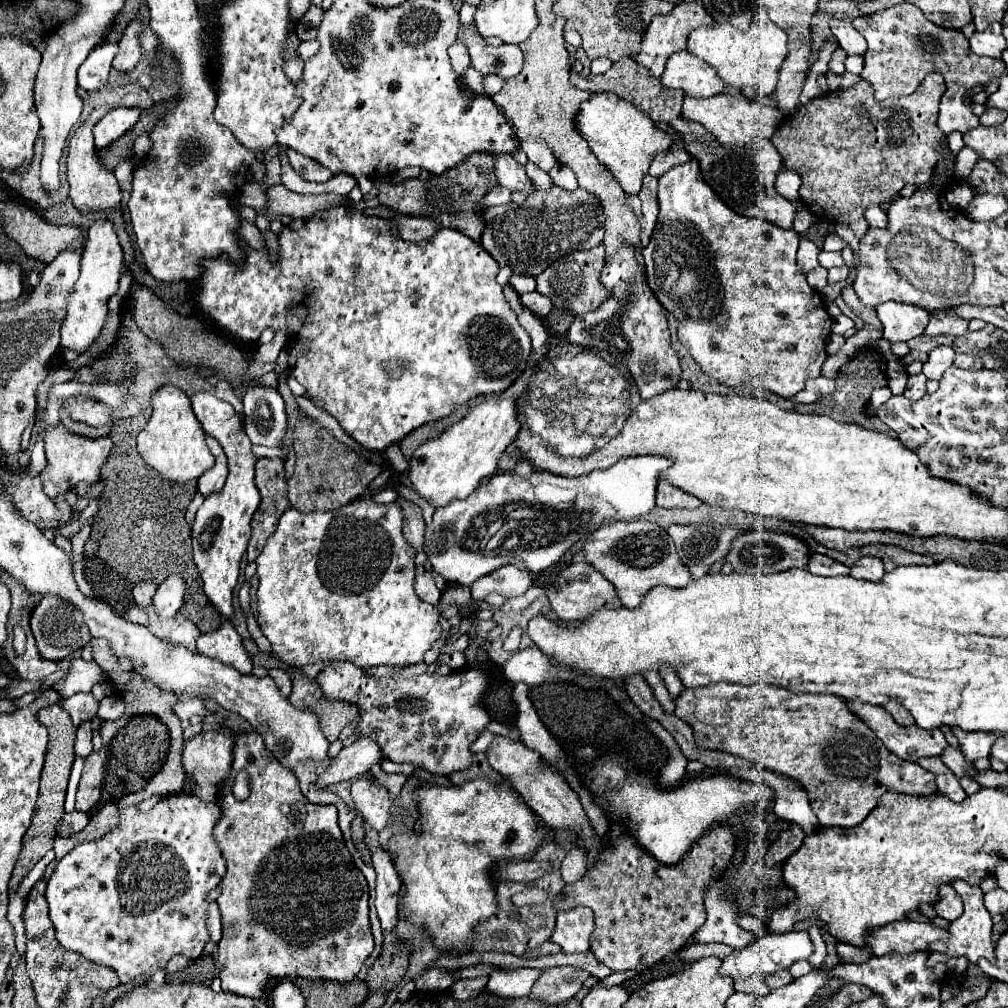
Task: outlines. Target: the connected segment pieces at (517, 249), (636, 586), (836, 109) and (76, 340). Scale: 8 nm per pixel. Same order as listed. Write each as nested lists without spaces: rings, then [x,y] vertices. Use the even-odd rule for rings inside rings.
[[[553,186],[551,190],[535,190],[523,204],[509,202],[503,206],[487,208],[485,222],[487,226],[481,236],[481,246],[499,262],[499,266],[509,266],[515,274],[527,274],[527,276],[541,274],[551,262],[569,252],[599,246],[605,234],[605,216],[601,210],[601,202],[597,202],[597,198],[583,188],[575,188],[573,192],[559,186]]]
[[[633,520],[605,524],[589,536],[583,552],[587,562],[615,586],[617,596],[625,608],[641,606],[641,598],[653,586],[663,584],[669,588],[685,588],[693,580],[689,570],[681,564],[667,530],[653,522]]]
[[[933,72],[921,82],[917,92],[905,98],[887,98],[883,102],[877,102],[873,96],[873,86],[861,80],[851,88],[833,90],[807,104],[801,104],[795,114],[785,116],[777,132],[771,136],[771,142],[777,152],[785,156],[787,164],[799,172],[799,196],[807,210],[821,220],[849,226],[861,240],[869,230],[869,224],[865,220],[867,208],[889,202],[905,184],[919,186],[929,180],[939,158],[939,142],[943,138],[943,132],[937,128],[939,100],[943,92],[943,76]]]
[[[107,218],[97,220],[87,232],[87,244],[81,254],[81,274],[73,290],[69,292],[67,314],[61,324],[61,346],[63,348],[73,348],[77,352],[83,352],[97,340],[105,324],[107,302],[119,288],[121,272],[123,272],[123,250],[113,230],[113,222]]]

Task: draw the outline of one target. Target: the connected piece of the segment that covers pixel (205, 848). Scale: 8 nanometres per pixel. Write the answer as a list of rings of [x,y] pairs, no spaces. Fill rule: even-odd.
[[[173,794],[173,796],[165,796],[161,798],[159,804],[155,804],[149,812],[141,812],[137,806],[117,806],[119,808],[119,824],[117,828],[113,828],[111,832],[107,832],[105,836],[91,840],[91,842],[83,842],[79,846],[75,846],[69,854],[65,854],[61,860],[57,860],[57,866],[47,882],[47,892],[45,898],[49,902],[49,916],[51,922],[55,926],[55,934],[57,940],[61,944],[61,948],[77,952],[81,956],[85,956],[87,960],[113,968],[119,974],[121,984],[131,982],[133,978],[139,978],[141,974],[153,974],[161,968],[167,966],[167,962],[175,956],[175,954],[183,954],[189,958],[199,958],[203,954],[205,944],[209,942],[209,932],[207,932],[207,894],[209,890],[213,890],[221,878],[225,876],[225,858],[221,856],[221,848],[217,846],[217,840],[213,838],[213,828],[217,824],[217,820],[221,818],[221,806],[217,802],[203,802],[197,796],[187,796],[187,794]]]

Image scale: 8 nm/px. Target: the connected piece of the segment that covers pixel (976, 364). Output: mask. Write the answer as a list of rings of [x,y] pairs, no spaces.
[[[957,354],[953,364],[959,366],[959,368],[969,368],[969,370],[973,368],[973,370],[977,370],[977,368],[981,368],[981,358],[973,358],[973,354]]]

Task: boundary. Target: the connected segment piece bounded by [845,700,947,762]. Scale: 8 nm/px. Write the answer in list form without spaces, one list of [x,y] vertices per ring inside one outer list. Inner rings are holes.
[[[845,700],[845,704],[849,704],[849,710],[853,710],[853,714],[865,720],[867,726],[873,728],[875,734],[885,742],[885,746],[901,760],[917,762],[925,756],[939,756],[947,746],[947,740],[939,728],[923,730],[915,724],[909,728],[897,726],[897,722],[889,718],[889,712],[883,706],[861,704],[855,700]]]

